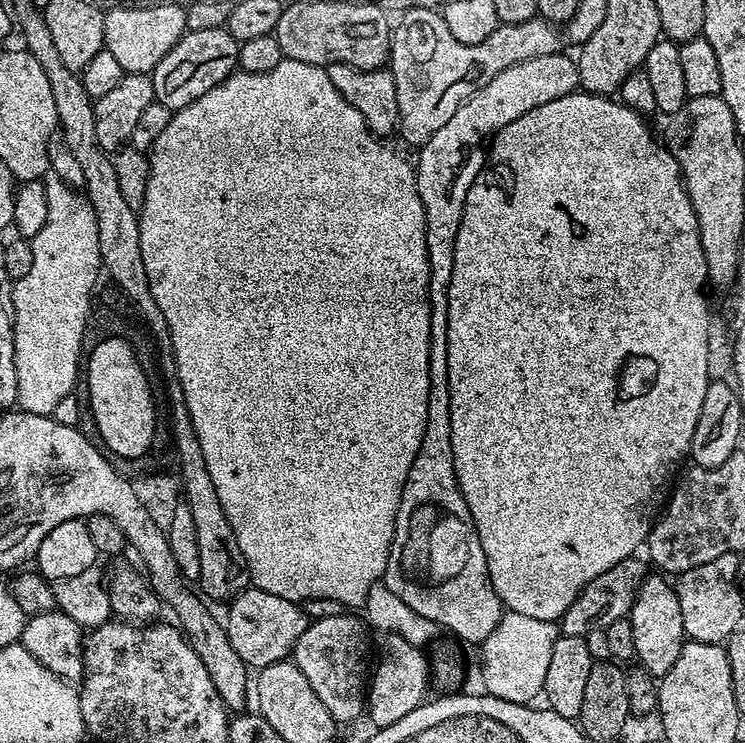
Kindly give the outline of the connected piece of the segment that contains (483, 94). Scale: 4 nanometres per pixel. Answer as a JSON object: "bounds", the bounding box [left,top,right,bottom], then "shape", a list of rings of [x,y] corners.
{"bounds":[383,51,580,645],"shape":[[[563,51],[546,54],[538,58],[530,58],[526,62],[518,62],[502,74],[490,78],[486,86],[482,86],[466,103],[419,149],[420,161],[415,161],[418,194],[422,198],[422,206],[426,214],[426,250],[430,262],[430,402],[428,403],[428,421],[426,434],[422,438],[422,446],[414,458],[414,466],[410,466],[410,474],[406,478],[406,486],[400,495],[400,505],[396,515],[396,529],[390,546],[390,558],[384,571],[383,582],[398,594],[415,614],[429,619],[441,629],[449,628],[451,635],[465,645],[483,645],[484,640],[498,626],[502,615],[502,605],[491,581],[488,580],[486,554],[482,554],[482,542],[478,542],[478,530],[474,530],[474,518],[470,518],[470,510],[466,506],[466,498],[462,498],[462,490],[458,486],[458,478],[454,474],[454,454],[450,446],[450,382],[448,381],[448,359],[446,358],[446,330],[448,329],[448,287],[450,274],[454,270],[454,238],[458,238],[458,226],[462,222],[462,210],[466,206],[466,194],[480,172],[486,159],[486,141],[495,136],[501,128],[510,126],[514,118],[522,118],[534,106],[543,106],[546,102],[554,102],[554,98],[562,98],[566,94],[580,88],[580,75],[576,69],[576,60],[564,56]]]}

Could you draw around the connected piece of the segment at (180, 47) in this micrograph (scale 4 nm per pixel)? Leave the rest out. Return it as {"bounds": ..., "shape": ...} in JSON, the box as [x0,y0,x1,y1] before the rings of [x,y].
{"bounds":[150,27,240,110],"shape":[[[227,27],[185,31],[184,37],[173,46],[170,54],[166,54],[166,58],[162,58],[162,62],[158,62],[158,66],[150,73],[156,95],[155,103],[173,110],[190,106],[202,98],[202,94],[214,90],[214,86],[237,71],[236,59],[239,53],[240,44],[229,34]]]}

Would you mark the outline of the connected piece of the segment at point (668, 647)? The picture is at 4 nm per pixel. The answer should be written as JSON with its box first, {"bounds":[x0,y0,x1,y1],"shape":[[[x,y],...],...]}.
{"bounds":[630,574,686,678],"shape":[[[660,574],[649,575],[636,595],[632,604],[630,619],[633,624],[635,659],[639,667],[645,668],[653,678],[665,676],[674,666],[678,654],[686,642],[684,623],[682,622],[682,606],[678,606],[678,594],[671,583],[667,584]]]}

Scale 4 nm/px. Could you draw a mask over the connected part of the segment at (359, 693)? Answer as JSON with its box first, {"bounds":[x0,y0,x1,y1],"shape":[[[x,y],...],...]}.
{"bounds":[294,614,370,725],"shape":[[[345,614],[312,620],[296,643],[294,663],[306,674],[314,694],[318,694],[326,710],[341,725],[363,717],[366,712],[366,681],[370,676],[368,634],[369,629],[359,615]]]}

